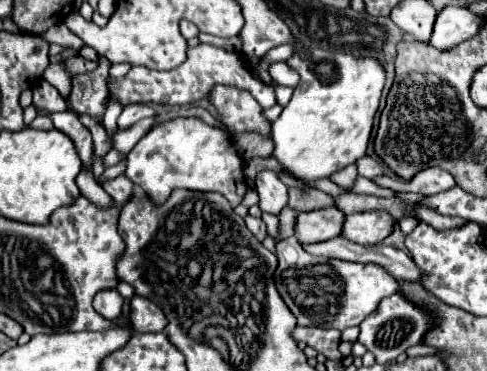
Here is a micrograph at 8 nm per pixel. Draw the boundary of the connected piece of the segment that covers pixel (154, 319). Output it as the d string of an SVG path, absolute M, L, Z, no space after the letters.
M133 296L131 324L137 332L161 332L167 326L167 318L153 300L143 296Z

